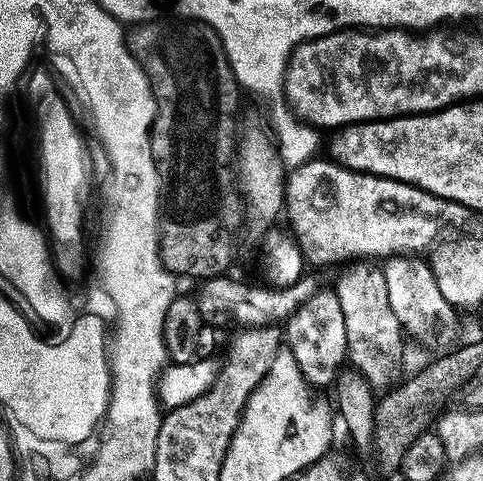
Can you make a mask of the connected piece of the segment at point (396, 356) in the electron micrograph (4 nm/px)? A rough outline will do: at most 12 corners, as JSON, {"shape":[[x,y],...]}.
{"shape":[[382,268],[335,287],[348,362],[375,390],[402,382],[406,340]]}

